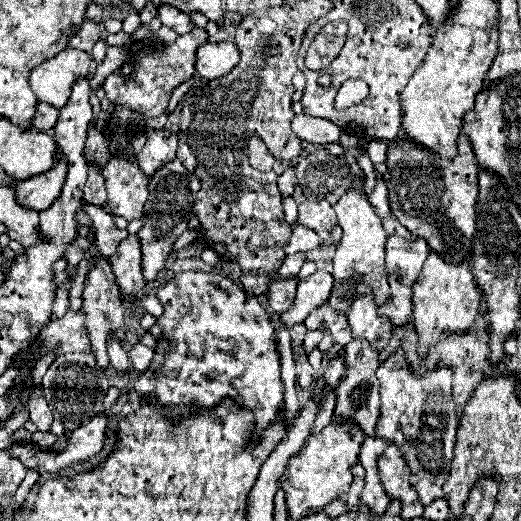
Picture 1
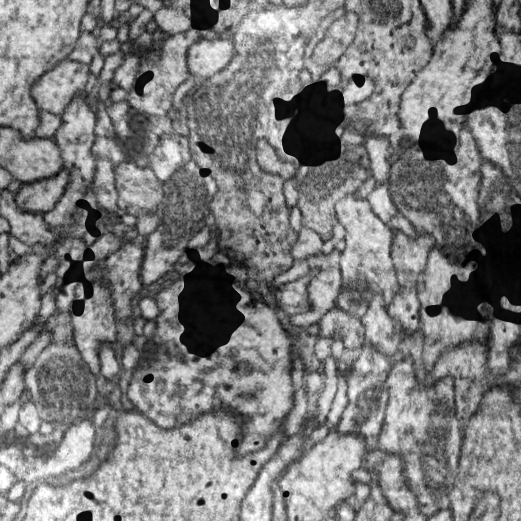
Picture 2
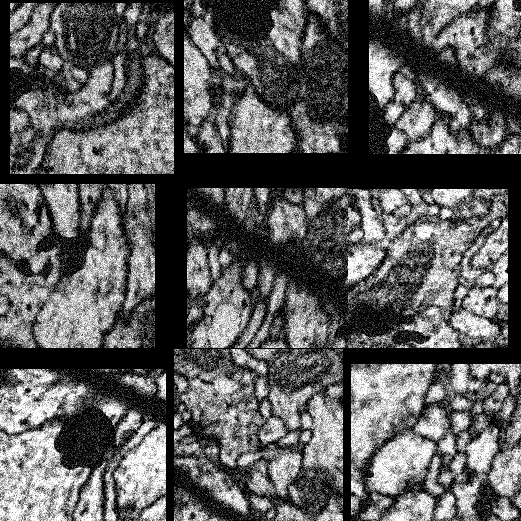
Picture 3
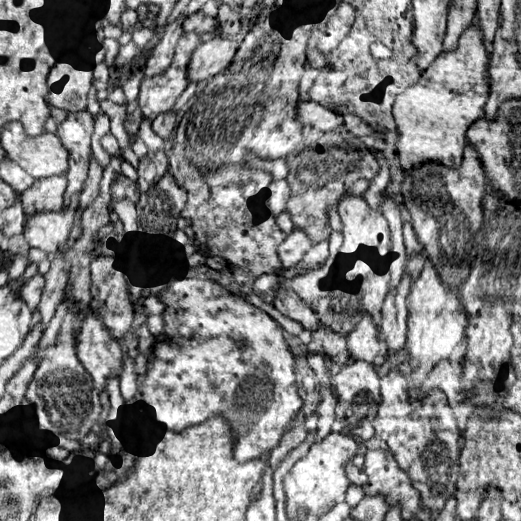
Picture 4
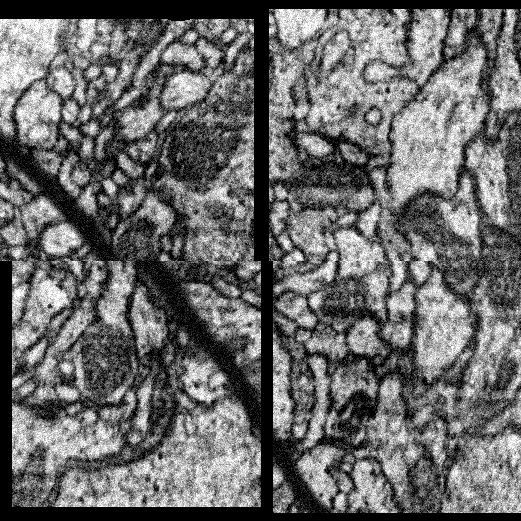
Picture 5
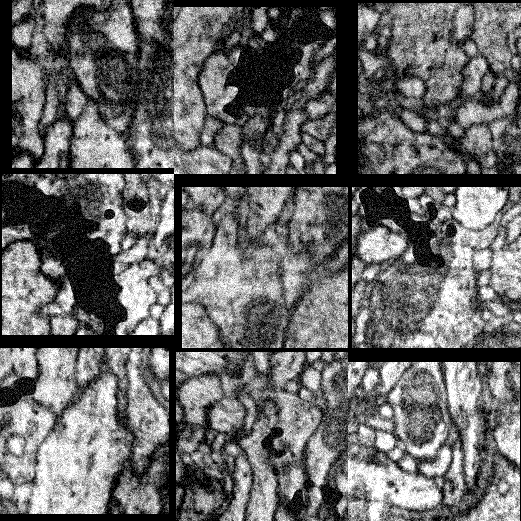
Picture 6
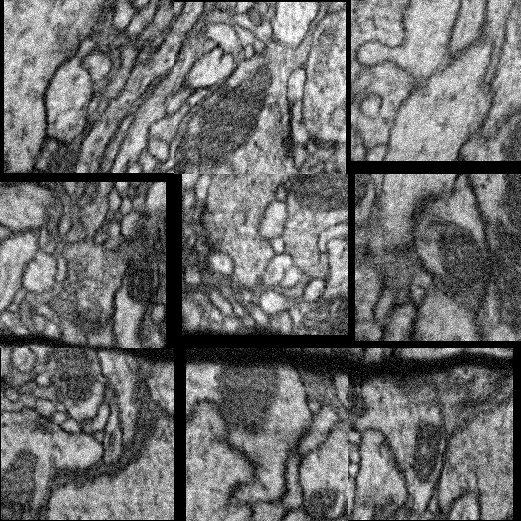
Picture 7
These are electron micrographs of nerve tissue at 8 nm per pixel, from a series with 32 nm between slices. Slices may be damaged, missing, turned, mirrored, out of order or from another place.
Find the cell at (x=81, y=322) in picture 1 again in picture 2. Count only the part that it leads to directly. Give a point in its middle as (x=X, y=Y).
(x=60, y=324)

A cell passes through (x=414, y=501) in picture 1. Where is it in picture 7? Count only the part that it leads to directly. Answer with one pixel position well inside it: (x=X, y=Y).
(x=377, y=481)

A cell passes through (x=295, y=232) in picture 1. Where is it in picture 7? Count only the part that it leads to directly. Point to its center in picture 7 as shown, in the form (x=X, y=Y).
(x=277, y=269)

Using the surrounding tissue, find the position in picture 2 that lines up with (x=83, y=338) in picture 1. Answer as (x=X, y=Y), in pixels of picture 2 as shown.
(x=71, y=333)

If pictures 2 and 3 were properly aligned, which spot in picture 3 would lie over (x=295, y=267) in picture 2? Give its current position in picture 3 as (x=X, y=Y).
(x=260, y=448)

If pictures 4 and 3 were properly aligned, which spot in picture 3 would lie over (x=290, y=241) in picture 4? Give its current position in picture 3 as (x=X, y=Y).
(x=267, y=427)

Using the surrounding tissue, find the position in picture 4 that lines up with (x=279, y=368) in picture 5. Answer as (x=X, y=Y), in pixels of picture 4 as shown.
(x=286, y=367)

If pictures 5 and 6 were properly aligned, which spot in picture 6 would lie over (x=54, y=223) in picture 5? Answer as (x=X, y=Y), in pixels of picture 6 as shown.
(x=213, y=401)

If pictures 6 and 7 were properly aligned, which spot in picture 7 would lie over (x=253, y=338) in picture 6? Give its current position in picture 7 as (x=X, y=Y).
(x=421, y=460)

